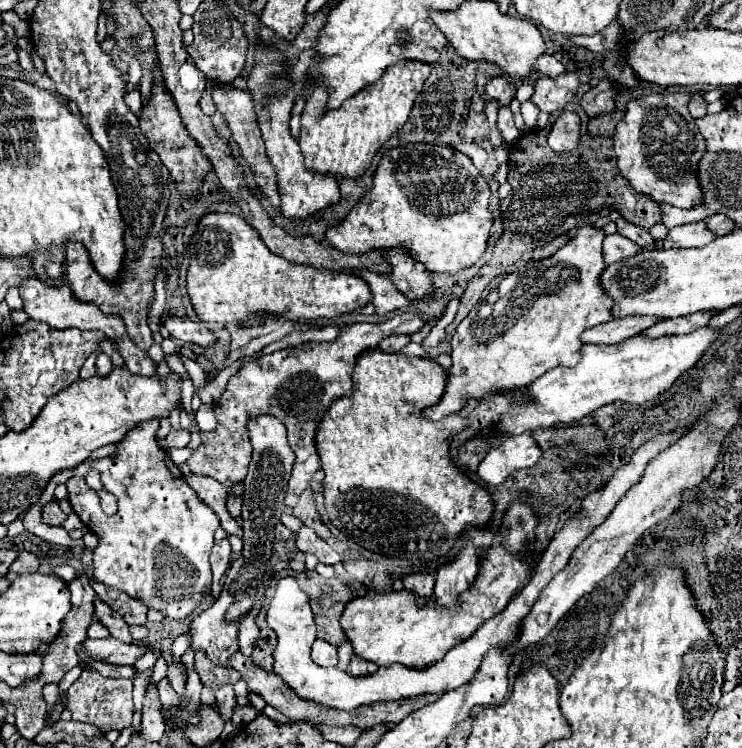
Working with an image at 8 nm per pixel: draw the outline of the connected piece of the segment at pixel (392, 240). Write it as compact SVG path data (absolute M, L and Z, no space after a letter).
M397 146L383 154L373 178L373 188L361 198L357 206L353 206L353 210L339 226L327 232L327 240L333 248L345 254L365 254L371 250L401 248L409 256L413 256L413 260L421 262L429 272L457 274L459 270L471 268L487 248L489 230L493 226L489 196L489 184L465 154L449 146Z

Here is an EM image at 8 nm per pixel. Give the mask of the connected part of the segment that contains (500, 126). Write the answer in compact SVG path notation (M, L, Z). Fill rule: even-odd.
M499 108L499 114L497 114L497 130L501 134L501 138L511 144L519 138L519 130L515 128L513 124L513 114L509 108Z

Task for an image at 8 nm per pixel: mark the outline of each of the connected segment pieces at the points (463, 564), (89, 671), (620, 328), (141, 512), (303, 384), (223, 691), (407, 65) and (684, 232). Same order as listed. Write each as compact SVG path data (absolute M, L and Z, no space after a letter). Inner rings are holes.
M467 544L455 562L441 566L435 574L435 600L447 608L455 608L459 604L461 592L465 592L479 572L479 560L475 556L475 548Z
M83 668L83 674L79 680L67 690L67 710L71 710L75 722L87 722L97 726L101 732L109 730L123 730L131 726L131 716L133 716L133 682L131 680L113 680L113 678L103 678L97 670L93 668Z
M629 316L615 318L611 322L589 328L581 336L581 340L585 344L589 344L589 342L593 342L593 344L617 344L617 342L623 342L625 338L641 334L643 330L647 330L647 326L655 326L659 320L661 318L629 318Z
M159 418L155 422L141 422L125 438L121 444L117 444L117 450L101 458L97 462L83 462L73 472L75 476L67 482L69 488L69 502L81 522L99 536L99 544L93 552L93 578L95 582L103 582L107 586L119 588L127 592L131 598L137 598L145 602L147 608L161 610L167 618L181 620L191 616L199 604L205 600L203 588L211 586L211 564L209 554L213 548L213 534L219 528L219 518L215 512L197 498L197 494L189 488L189 484L183 480L181 470L171 462L169 454L159 448L157 444L157 430L159 430ZM87 470L99 470L103 486L117 496L119 500L119 512L115 516L107 516L99 506L99 496L95 490L91 490L85 484Z
M405 312L393 316L387 322L379 324L351 324L347 326L333 342L309 342L299 344L295 348L277 350L269 356L261 356L259 360L247 362L241 366L237 374L229 378L229 384L213 406L215 416L219 420L215 432L203 432L201 446L195 454L187 460L187 466L193 474L215 478L227 490L226 506L235 519L241 515L243 496L234 496L231 488L233 484L241 482L247 474L249 466L249 436L247 436L247 422L253 416L269 414L279 418L285 426L291 428L291 450L295 452L293 476L289 484L289 508L293 508L301 496L301 492L309 486L313 474L321 468L319 454L315 448L315 432L325 416L325 410L337 400L345 398L353 392L351 374L355 368L355 360L361 352L369 348L377 348L379 342L391 334L415 334L425 326L425 318L415 312Z
M225 684L225 686L219 686L217 692L215 692L215 698L217 698L217 712L221 714L221 718L225 722L231 720L233 716L233 710L235 710L235 694L233 694L233 686L231 684Z
M399 62L387 68L377 84L363 88L337 110L323 112L323 102L311 102L309 98L301 116L299 136L301 154L309 172L345 178L363 176L383 142L387 142L407 122L411 106L421 92L429 70L431 66L421 62Z
M703 220L693 222L693 224L683 224L675 226L669 230L665 240L659 240L659 248L703 248L709 242L713 242L717 236L705 226Z

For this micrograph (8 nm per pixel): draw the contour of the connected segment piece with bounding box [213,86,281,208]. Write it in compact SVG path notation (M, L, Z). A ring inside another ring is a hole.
M219 86L213 88L213 102L217 106L217 110L225 116L225 122L231 130L231 138L237 142L239 146L239 152L241 156L245 158L245 162L249 164L249 168L253 170L255 174L255 186L263 192L265 198L269 198L271 206L273 208L279 208L281 204L281 198L279 198L279 192L277 192L277 182L275 182L275 170L273 170L273 164L269 162L267 154L265 154L265 142L261 138L261 130L259 130L259 124L257 124L257 114L255 114L255 106L253 106L253 96L249 94L249 90L239 90L239 88L233 88L229 92L223 92Z

